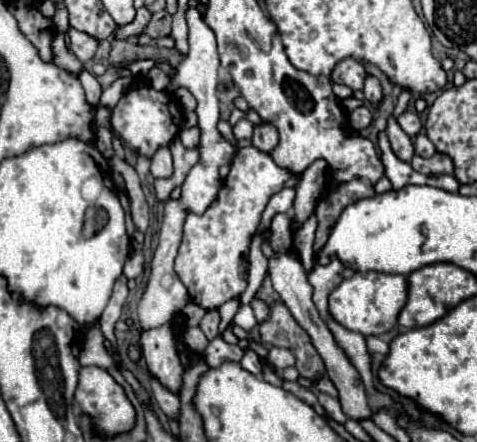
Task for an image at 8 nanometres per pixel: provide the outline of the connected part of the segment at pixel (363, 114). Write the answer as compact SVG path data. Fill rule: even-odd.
M364 105L358 107L358 109L354 109L354 111L350 113L350 125L352 125L356 131L368 127L370 121L372 121L372 113L370 113L370 109L364 107Z

